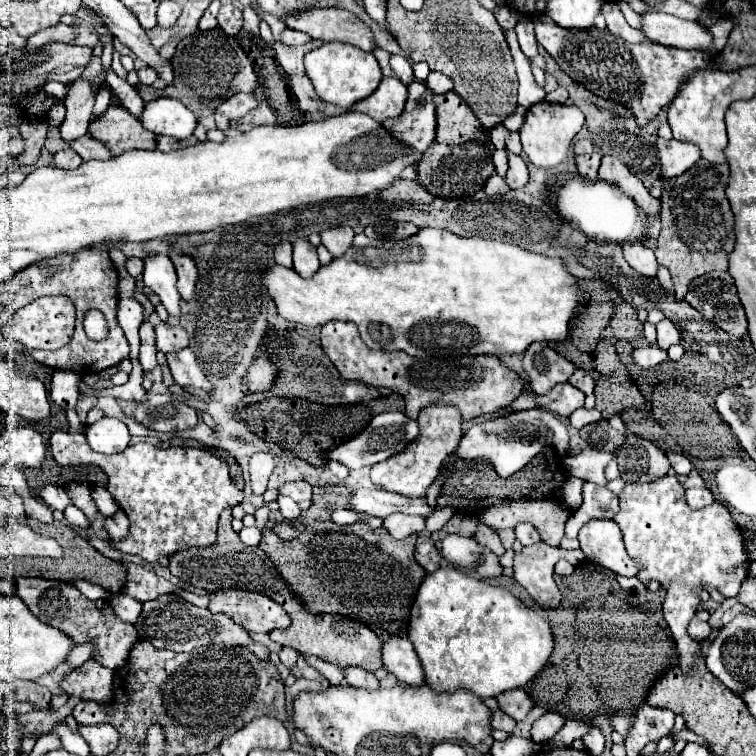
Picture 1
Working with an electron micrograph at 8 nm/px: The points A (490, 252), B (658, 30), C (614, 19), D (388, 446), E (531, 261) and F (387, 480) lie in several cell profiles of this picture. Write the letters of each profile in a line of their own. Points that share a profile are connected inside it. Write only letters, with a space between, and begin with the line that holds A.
A E
B
C
D
F

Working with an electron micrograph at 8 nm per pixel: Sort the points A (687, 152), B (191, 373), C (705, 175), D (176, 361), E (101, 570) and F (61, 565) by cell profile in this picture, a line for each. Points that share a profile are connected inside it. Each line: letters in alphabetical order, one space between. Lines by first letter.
A
B D
C
E F

